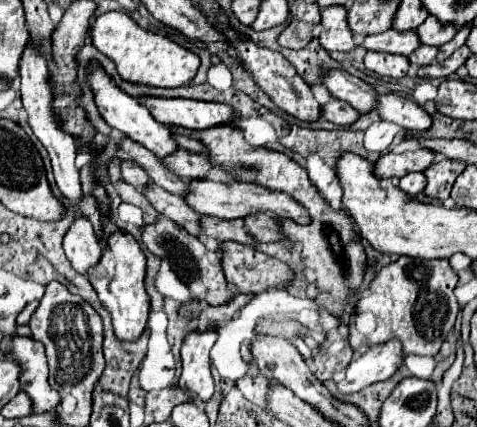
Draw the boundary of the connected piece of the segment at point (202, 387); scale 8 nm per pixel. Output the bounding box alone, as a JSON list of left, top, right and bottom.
[179,329,217,405]

